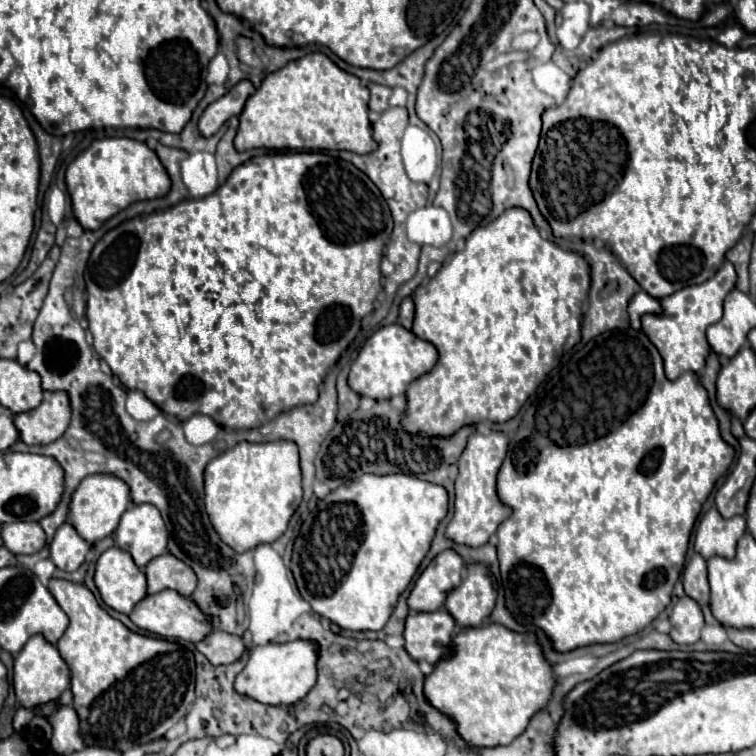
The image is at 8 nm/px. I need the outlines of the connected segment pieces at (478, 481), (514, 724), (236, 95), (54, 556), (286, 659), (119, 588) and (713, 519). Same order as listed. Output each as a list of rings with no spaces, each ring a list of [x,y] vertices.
[[[489,432],[489,434],[471,434],[467,446],[459,458],[459,476],[455,482],[455,514],[445,530],[445,536],[457,544],[465,546],[481,546],[489,542],[491,534],[495,534],[497,526],[511,516],[511,508],[505,506],[497,496],[497,472],[505,460],[509,438],[505,432]]]
[[[487,624],[457,634],[457,656],[435,666],[425,680],[425,696],[457,722],[463,740],[479,748],[491,748],[511,744],[525,732],[529,720],[549,704],[555,684],[553,664],[547,662],[535,634]]]
[[[241,80],[237,82],[225,96],[209,104],[199,118],[199,132],[203,136],[213,136],[231,116],[239,116],[247,98],[255,92],[255,86],[251,80]]]
[[[65,522],[61,528],[57,528],[49,548],[51,548],[51,560],[57,564],[57,568],[73,572],[85,562],[91,544],[83,540],[69,522]]]
[[[293,640],[285,644],[269,642],[265,646],[255,646],[249,654],[245,670],[237,676],[235,688],[263,704],[291,706],[307,696],[307,692],[317,682],[317,660],[319,646],[311,640]]]
[[[117,546],[103,552],[97,560],[95,584],[103,602],[123,614],[129,614],[147,596],[145,570],[133,562],[129,552]]]
[[[711,508],[699,520],[695,534],[695,552],[699,552],[705,560],[709,560],[711,556],[723,556],[731,560],[745,530],[747,528],[743,516],[733,516],[727,520],[717,512],[717,508]]]

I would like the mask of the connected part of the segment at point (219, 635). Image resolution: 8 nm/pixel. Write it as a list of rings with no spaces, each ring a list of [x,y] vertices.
[[[215,630],[203,642],[195,644],[199,652],[203,652],[211,664],[231,664],[239,660],[245,652],[243,636],[227,634],[223,630]]]

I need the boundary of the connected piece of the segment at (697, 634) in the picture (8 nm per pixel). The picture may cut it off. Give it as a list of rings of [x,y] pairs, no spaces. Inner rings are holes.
[[[683,596],[673,606],[669,620],[671,620],[669,636],[677,644],[695,644],[701,638],[701,628],[705,626],[705,620],[699,604],[693,598]]]

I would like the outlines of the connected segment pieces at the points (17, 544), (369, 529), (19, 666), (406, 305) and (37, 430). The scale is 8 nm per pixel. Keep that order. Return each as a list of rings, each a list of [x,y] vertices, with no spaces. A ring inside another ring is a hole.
[[[11,522],[1,526],[3,544],[13,554],[35,554],[47,544],[47,536],[39,522]]]
[[[401,472],[383,476],[363,474],[339,486],[317,504],[317,510],[303,522],[295,540],[291,570],[301,596],[311,604],[313,612],[341,628],[355,632],[381,630],[427,556],[439,520],[447,514],[447,504],[449,494],[443,486]]]
[[[35,634],[29,638],[29,642],[23,646],[23,650],[15,656],[15,668],[13,668],[13,686],[15,694],[21,706],[35,708],[39,704],[57,700],[63,690],[69,688],[71,672],[67,662],[61,658],[55,644],[47,642],[43,634]]]
[[[407,296],[403,302],[401,302],[401,308],[399,308],[399,324],[403,328],[411,328],[413,324],[413,316],[415,316],[415,306],[413,306],[413,298]]]
[[[47,392],[43,402],[15,416],[21,440],[27,444],[49,444],[63,436],[71,422],[71,404],[67,392]]]

